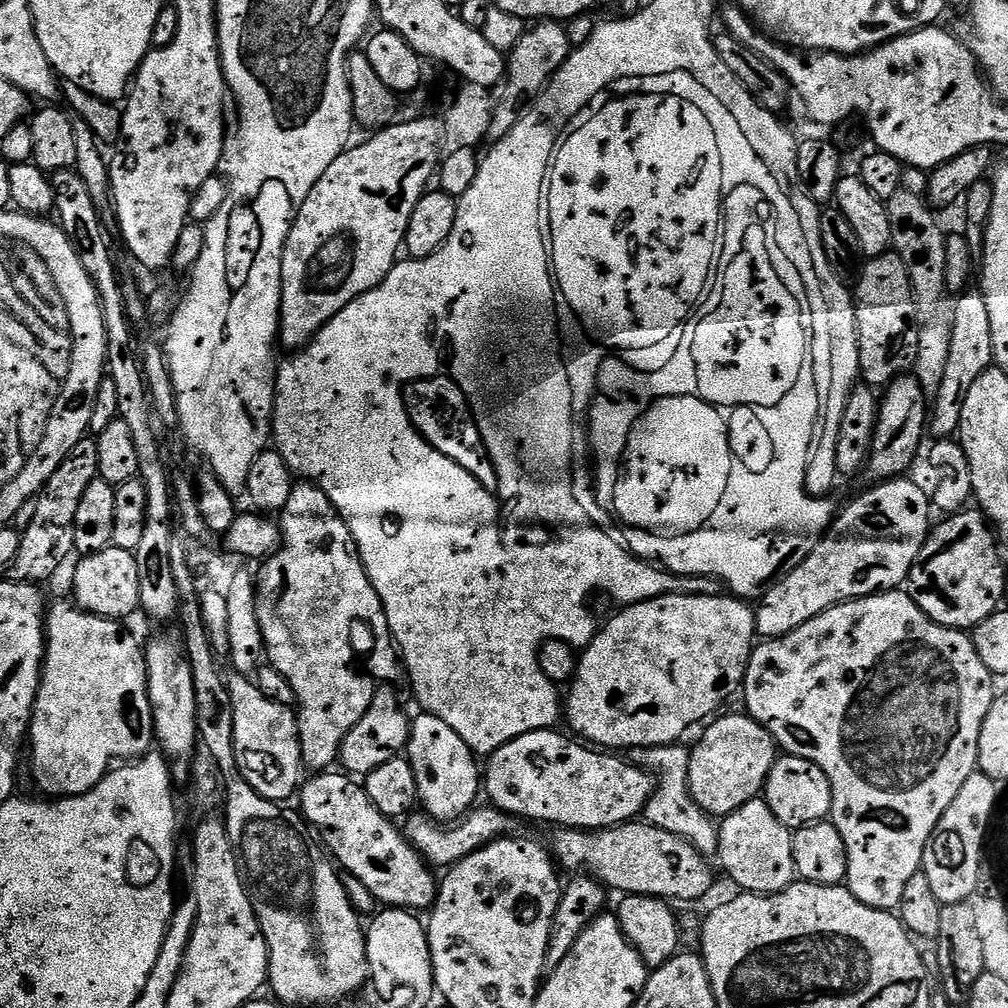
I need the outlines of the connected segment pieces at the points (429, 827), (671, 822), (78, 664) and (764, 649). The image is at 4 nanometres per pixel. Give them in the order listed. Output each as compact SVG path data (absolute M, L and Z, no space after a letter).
M473 807L464 819L455 821L451 826L434 820L427 814L409 815L406 820L408 841L420 851L420 855L428 861L429 865L435 866L437 869L439 869L438 867L447 869L449 866L459 865L467 856L473 856L479 848L486 847L492 841L511 837L515 833L512 831L515 830L516 824L518 825L517 817L508 816L501 808L480 807Z
M677 742L675 744L663 744L662 746L658 746L657 748L645 748L643 750L636 750L631 753L630 760L631 763L640 765L641 768L647 768L649 772L655 774L658 779L656 780L656 789L652 791L652 796L648 800L648 805L644 807L642 816L645 821L649 824L653 824L654 827L656 827L658 830L666 830L670 834L678 834L682 839L689 840L692 845L694 845L695 848L697 848L700 853L703 854L703 856L707 856L709 858L715 857L717 855L717 852L719 850L719 834L717 832L718 824L713 817L709 816L708 813L704 812L702 810L702 806L698 806L694 802L694 798L690 794L690 790L688 789L688 758L689 758L690 752L687 747L684 746L684 744Z
M65 600L58 601L53 608L51 605L46 612L44 666L30 725L32 776L48 798L86 794L117 762L139 758L154 744L148 675L141 641L136 641L124 629L123 623L95 616Z
M904 590L881 592L875 596L859 596L857 600L848 600L845 604L835 604L822 614L810 618L798 630L785 636L765 639L752 649L748 660L748 669L744 675L742 697L747 715L756 720L776 740L777 745L787 755L806 758L806 762L814 762L830 778L832 787L832 814L830 823L842 834L842 842L846 842L846 858L848 859L848 878L846 887L858 902L871 908L885 910L899 909L902 893L910 878L922 870L924 851L946 810L950 810L950 802L958 798L958 790L978 768L978 734L982 734L982 722L998 695L997 681L990 670L986 670L986 662L978 658L971 635L959 628L947 628L935 624L914 602L914 598Z

